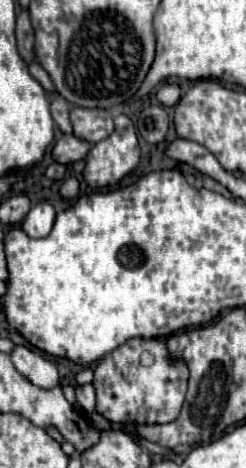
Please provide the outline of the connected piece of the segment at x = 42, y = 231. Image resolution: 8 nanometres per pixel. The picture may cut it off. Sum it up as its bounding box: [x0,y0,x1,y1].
[23,201,55,237]

